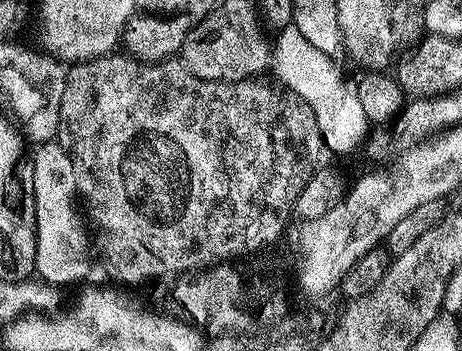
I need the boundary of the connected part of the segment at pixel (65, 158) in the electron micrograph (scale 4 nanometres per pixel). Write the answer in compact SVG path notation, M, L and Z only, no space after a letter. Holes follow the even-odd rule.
M57 139L39 143L32 155L34 169L34 217L36 218L36 258L34 272L47 285L59 286L85 276L90 264L86 261L88 232L83 217L76 207L76 178L72 158ZM74 204L75 208L74 209ZM83 228L83 229L82 229Z

